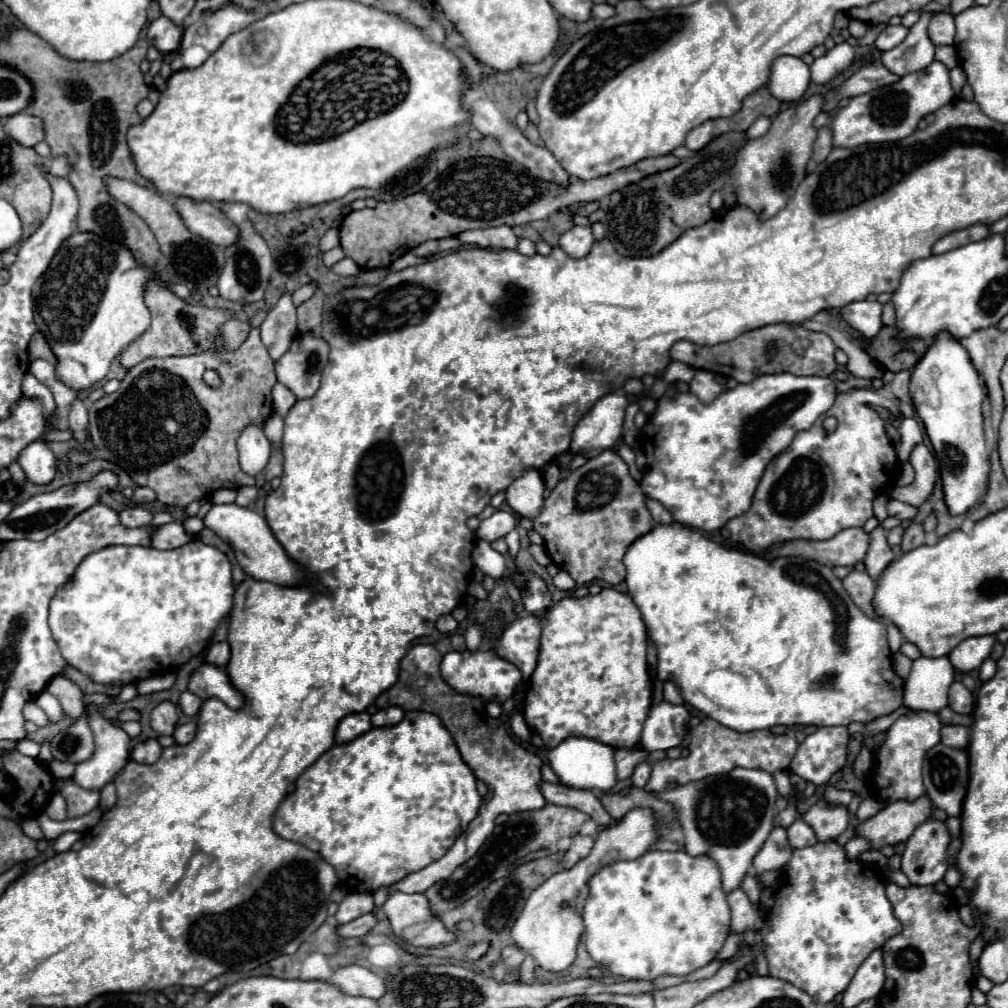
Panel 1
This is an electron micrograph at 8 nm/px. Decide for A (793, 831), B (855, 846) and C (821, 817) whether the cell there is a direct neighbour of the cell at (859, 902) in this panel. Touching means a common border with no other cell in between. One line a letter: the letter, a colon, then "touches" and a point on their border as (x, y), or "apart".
A: touches (806, 846)
B: touches (847, 856)
C: touches (826, 840)

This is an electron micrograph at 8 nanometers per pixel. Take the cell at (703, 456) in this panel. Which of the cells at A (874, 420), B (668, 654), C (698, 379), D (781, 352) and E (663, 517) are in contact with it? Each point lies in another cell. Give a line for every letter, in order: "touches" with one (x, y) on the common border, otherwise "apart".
A: touches (777, 455)
B: touches (686, 525)
C: touches (701, 400)
D: touches (784, 372)
E: touches (660, 504)

